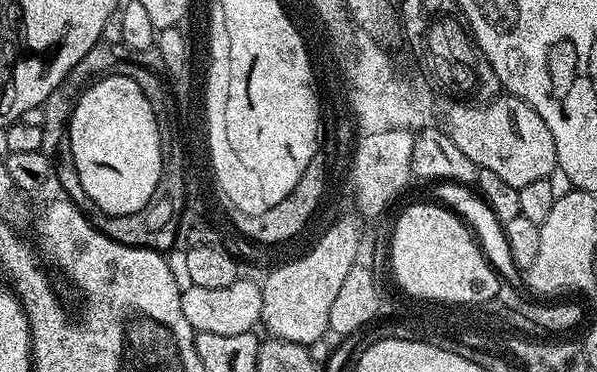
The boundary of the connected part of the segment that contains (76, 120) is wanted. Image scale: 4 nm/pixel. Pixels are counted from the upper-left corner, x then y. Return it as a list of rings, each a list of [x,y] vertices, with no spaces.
[[[117,73],[98,76],[76,98],[73,113],[68,119],[67,140],[79,171],[79,183],[83,183],[83,191],[87,191],[92,201],[101,201],[105,209],[120,213],[138,209],[141,201],[146,201],[161,165],[160,127],[151,103],[147,103],[147,95],[143,95],[136,81]]]

